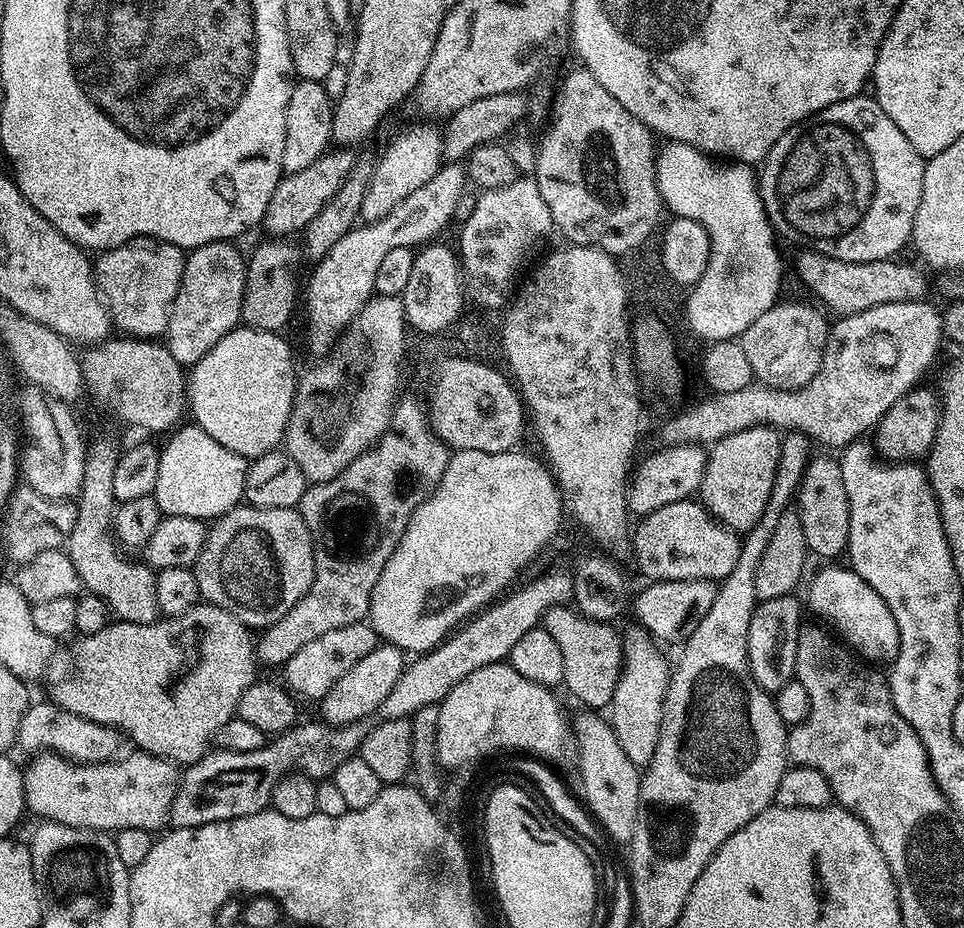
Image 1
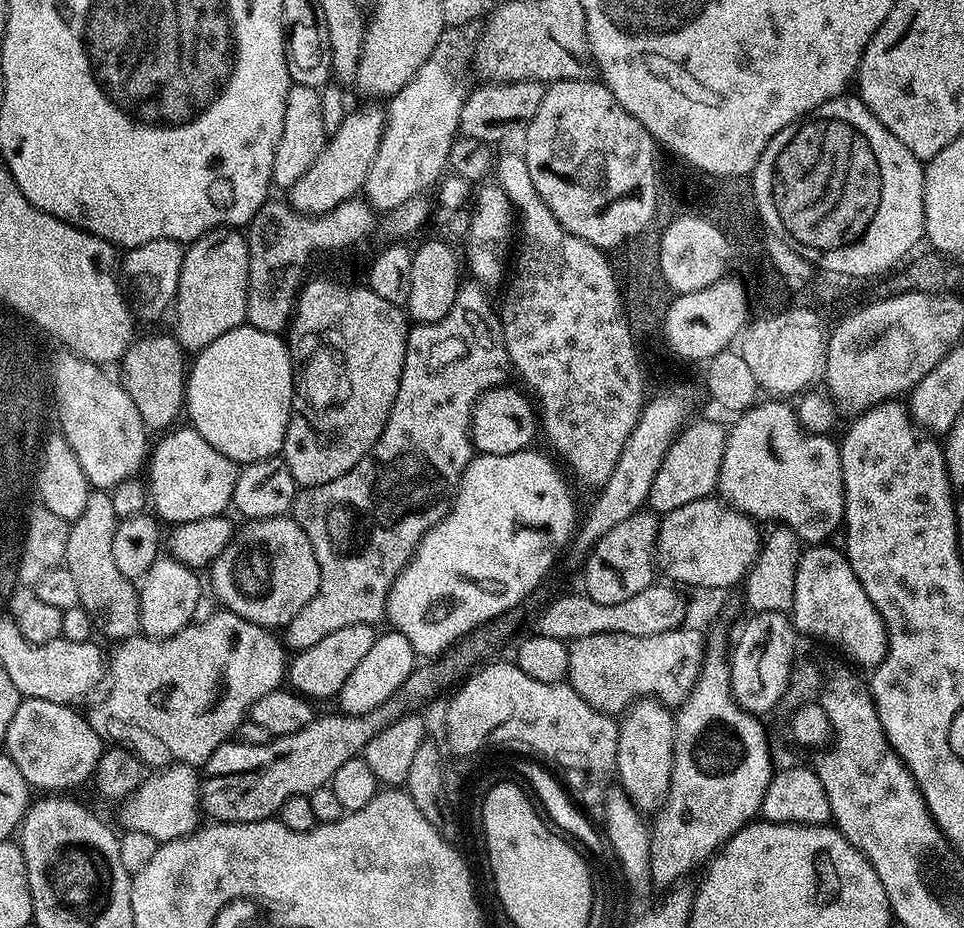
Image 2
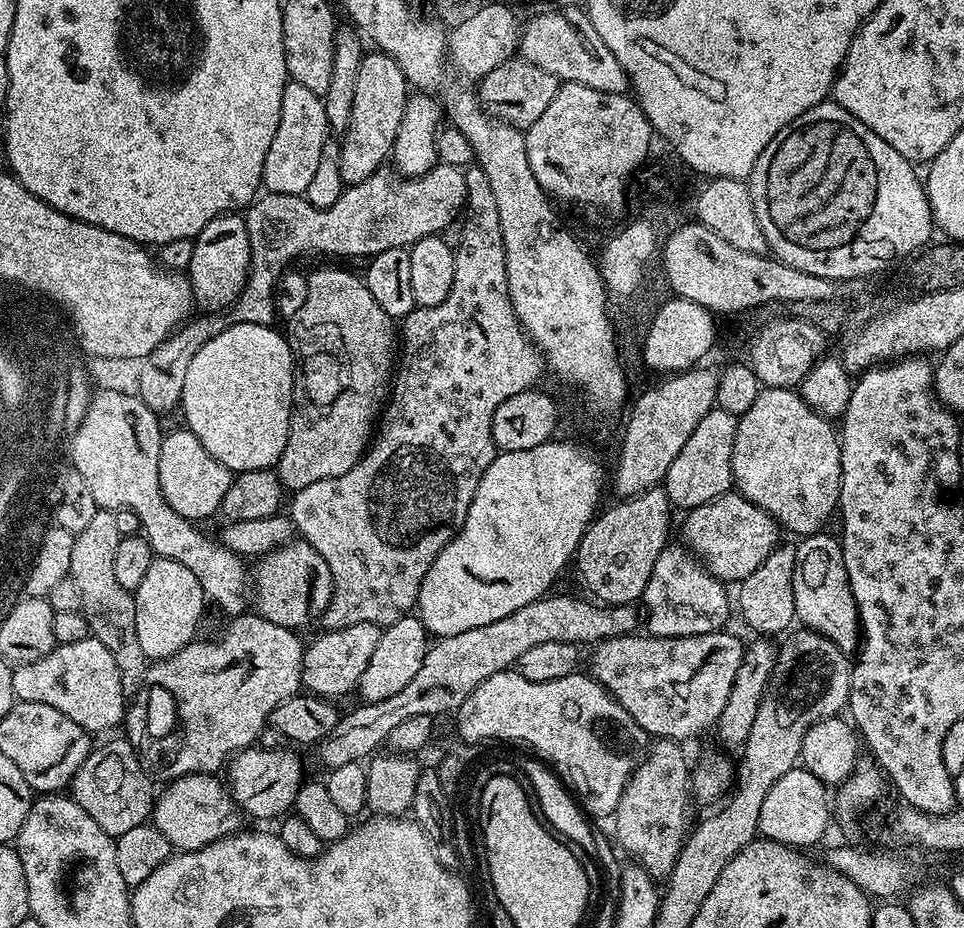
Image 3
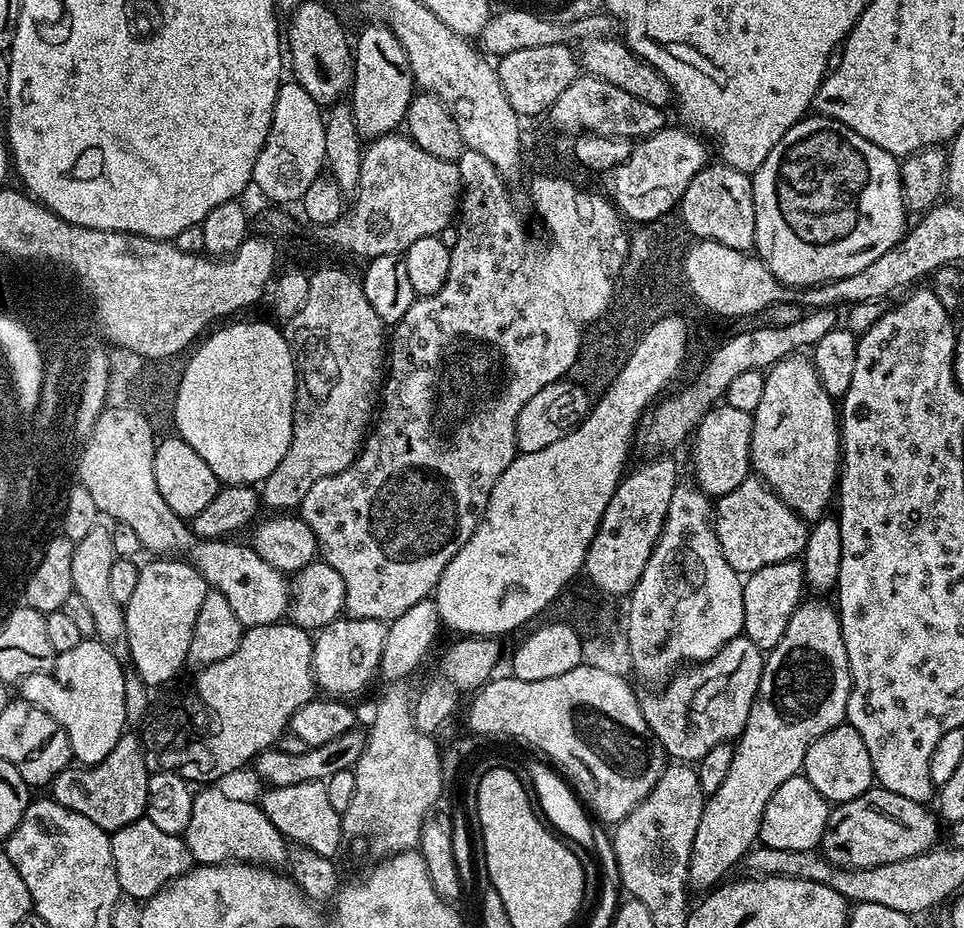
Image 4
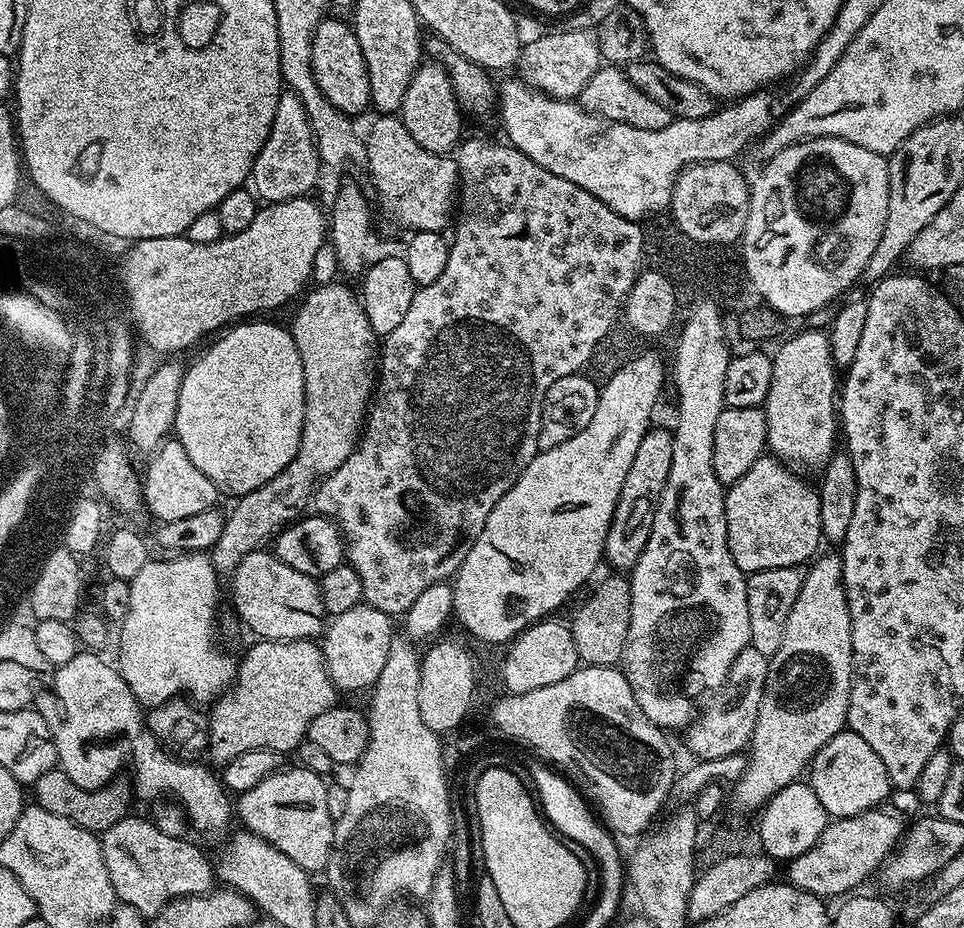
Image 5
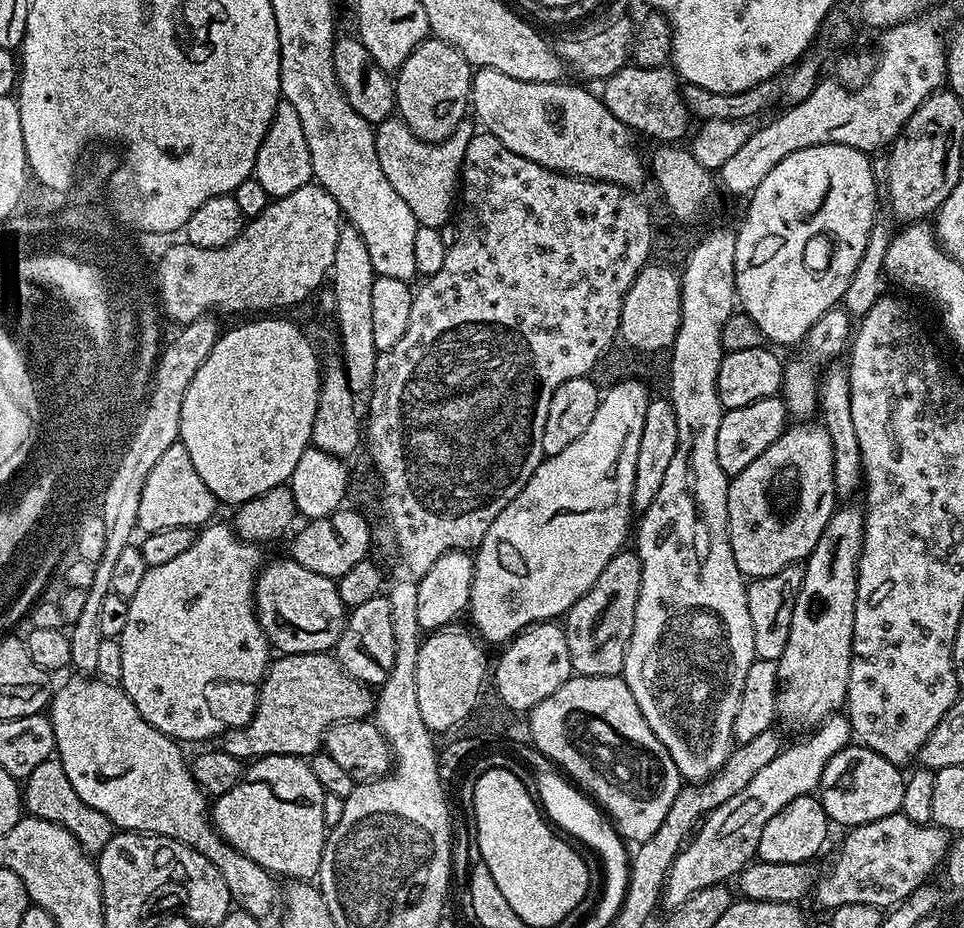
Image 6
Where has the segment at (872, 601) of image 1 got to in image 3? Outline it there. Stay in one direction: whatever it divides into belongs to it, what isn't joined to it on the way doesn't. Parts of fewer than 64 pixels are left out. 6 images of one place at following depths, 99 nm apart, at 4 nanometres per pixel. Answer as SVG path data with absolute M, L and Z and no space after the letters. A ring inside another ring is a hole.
M821 530L812 536L805 536L795 545L794 558L794 606L797 621L807 631L826 637L838 650L852 654L859 649L862 639L860 615L850 590L850 578L846 574L844 548L834 535L827 536Z

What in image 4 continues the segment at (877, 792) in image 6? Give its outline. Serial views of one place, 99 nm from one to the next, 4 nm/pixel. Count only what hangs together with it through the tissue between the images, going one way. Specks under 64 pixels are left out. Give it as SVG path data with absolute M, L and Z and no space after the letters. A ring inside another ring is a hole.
M847 722L834 726L834 730L826 730L826 734L819 736L806 750L802 775L829 805L835 806L850 802L850 798L858 798L858 794L874 784L870 750L866 750L862 734L858 734L858 730L854 730L854 726Z

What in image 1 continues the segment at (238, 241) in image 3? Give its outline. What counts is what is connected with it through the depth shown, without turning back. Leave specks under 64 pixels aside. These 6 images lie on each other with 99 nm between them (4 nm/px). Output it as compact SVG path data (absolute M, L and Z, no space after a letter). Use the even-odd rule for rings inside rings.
M227 240L210 242L201 248L191 249L187 253L182 270L182 282L178 286L178 294L168 312L168 330L166 333L166 346L181 366L197 364L226 334L230 334L241 323L240 315L246 312L246 256L236 249L235 243Z

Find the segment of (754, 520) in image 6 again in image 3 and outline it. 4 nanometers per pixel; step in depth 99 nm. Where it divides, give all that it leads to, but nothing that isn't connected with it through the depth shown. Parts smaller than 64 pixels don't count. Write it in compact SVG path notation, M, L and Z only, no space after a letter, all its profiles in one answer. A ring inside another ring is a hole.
M735 490L697 508L687 509L685 516L688 517L684 520L683 543L711 576L725 582L739 582L754 574L778 547L775 518Z

